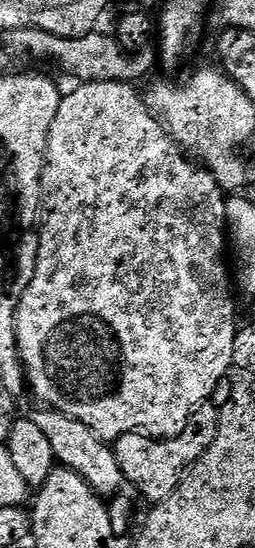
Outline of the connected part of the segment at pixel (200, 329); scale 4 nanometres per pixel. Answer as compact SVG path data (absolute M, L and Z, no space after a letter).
M89 80L76 87L80 88L63 97L58 114L50 126L43 179L46 215L38 232L40 245L36 269L30 286L23 292L20 304L16 307L18 355L24 363L23 371L36 374L36 381L30 385L30 390L37 398L49 400L52 403L49 405L55 411L65 412L67 416L73 416L78 422L90 426L90 430L97 432L101 440L115 442L131 432L152 430L148 428L157 428L160 432L156 432L161 437L171 438L183 429L200 404L215 397L216 387L223 376L225 379L229 375L234 358L238 335L237 293L234 291L234 272L230 267L228 200L224 196L225 189L221 181L195 159L192 161L184 157L185 149L176 145L179 143L162 123L161 117L156 117L144 105L143 98L135 92L132 84L123 84L121 80Z

